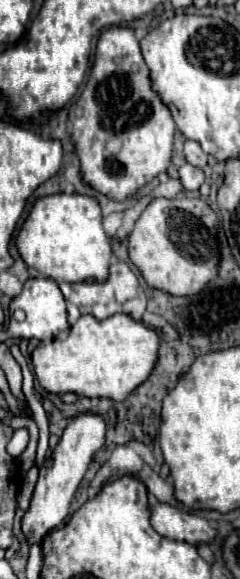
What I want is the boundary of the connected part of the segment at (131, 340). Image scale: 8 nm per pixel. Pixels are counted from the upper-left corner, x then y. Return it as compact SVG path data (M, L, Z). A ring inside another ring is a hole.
M86 314L80 316L64 340L56 338L48 346L38 346L32 354L32 362L46 392L76 392L88 398L112 398L122 402L132 390L144 384L154 370L160 342L160 332L128 314L114 314L106 320Z

